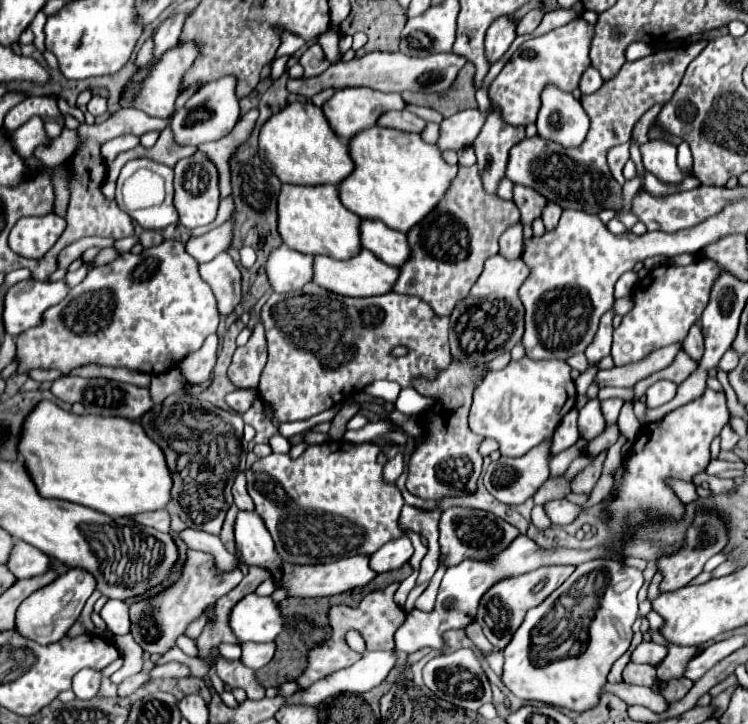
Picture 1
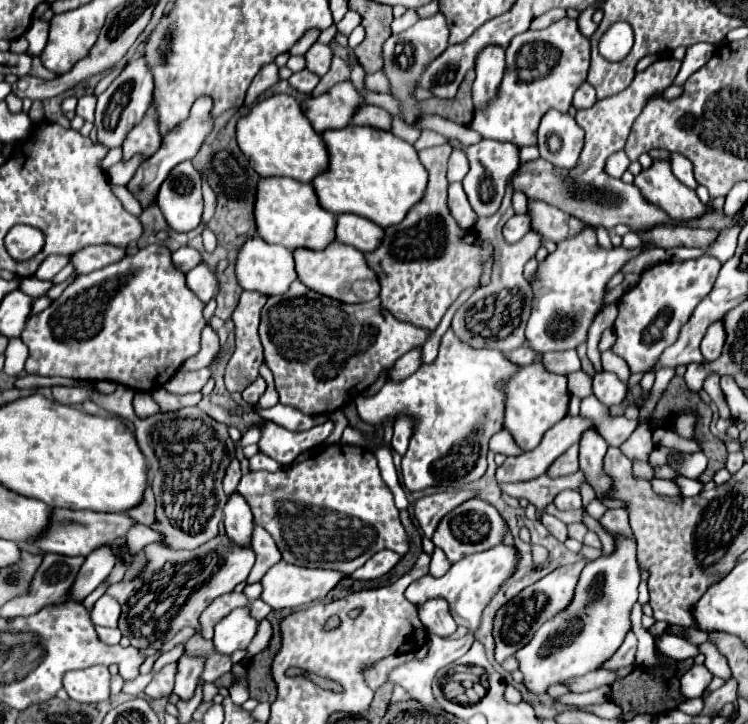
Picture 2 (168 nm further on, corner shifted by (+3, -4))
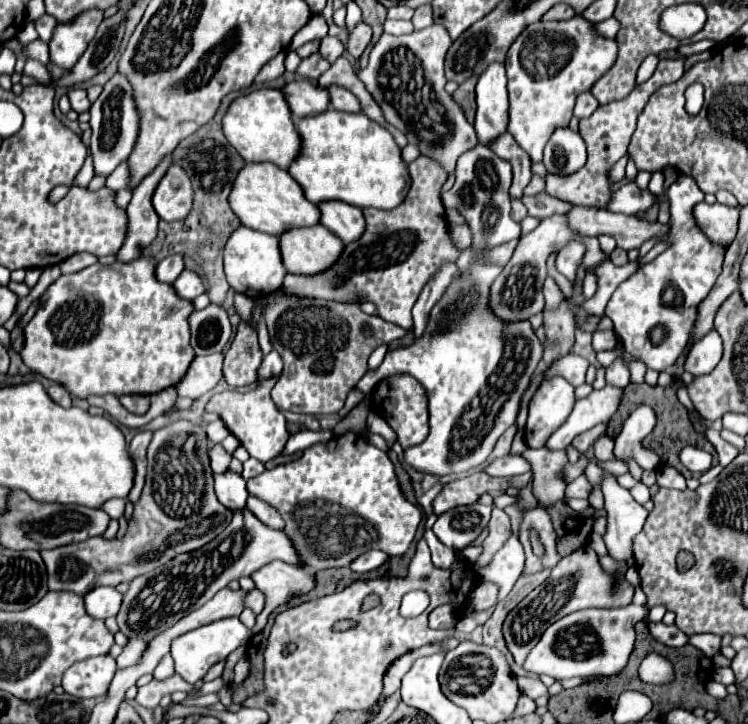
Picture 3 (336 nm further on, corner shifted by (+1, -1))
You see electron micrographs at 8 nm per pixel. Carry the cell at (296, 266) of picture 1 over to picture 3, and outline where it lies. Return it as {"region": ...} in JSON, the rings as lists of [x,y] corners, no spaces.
{"region":[[[238,226],[226,246],[224,246],[224,272],[228,278],[228,284],[250,298],[260,298],[266,294],[272,294],[282,286],[282,278],[286,274],[286,268],[282,266],[282,256],[278,250],[278,238],[266,232],[248,230],[246,226]]]}

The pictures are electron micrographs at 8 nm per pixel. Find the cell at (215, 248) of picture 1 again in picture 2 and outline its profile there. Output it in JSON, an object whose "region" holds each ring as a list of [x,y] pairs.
{"region":[[[186,245],[186,247],[180,247],[178,251],[172,253],[172,261],[174,261],[174,265],[176,265],[180,271],[188,273],[192,267],[196,267],[196,265],[202,263],[202,253],[200,253],[198,249]]]}

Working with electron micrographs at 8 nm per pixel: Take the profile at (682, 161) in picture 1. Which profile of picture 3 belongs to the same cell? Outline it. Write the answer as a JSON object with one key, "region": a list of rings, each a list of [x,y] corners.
{"region":[[[680,174],[680,178],[666,190],[666,198],[670,200],[670,228],[666,236],[662,238],[668,242],[668,248],[658,254],[652,262],[636,270],[628,280],[624,280],[616,292],[612,294],[608,306],[606,306],[606,316],[614,322],[614,332],[620,336],[622,346],[638,356],[648,368],[662,372],[666,366],[674,364],[676,358],[682,354],[684,346],[688,344],[690,330],[696,322],[696,308],[706,298],[706,294],[712,290],[716,278],[722,272],[722,262],[724,262],[724,248],[720,244],[714,244],[696,224],[694,220],[694,206],[704,200],[704,192],[698,188],[694,178]]]}

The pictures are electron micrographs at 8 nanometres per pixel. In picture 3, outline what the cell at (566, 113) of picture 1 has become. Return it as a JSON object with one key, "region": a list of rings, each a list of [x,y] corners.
{"region":[[[558,128],[544,148],[544,166],[550,174],[568,176],[586,164],[586,144],[578,132]]]}

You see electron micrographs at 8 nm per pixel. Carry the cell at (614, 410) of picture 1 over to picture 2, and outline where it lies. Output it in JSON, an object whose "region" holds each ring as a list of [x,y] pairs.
{"region":[[[598,373],[594,375],[594,395],[606,407],[616,407],[626,397],[626,385],[614,373]]]}

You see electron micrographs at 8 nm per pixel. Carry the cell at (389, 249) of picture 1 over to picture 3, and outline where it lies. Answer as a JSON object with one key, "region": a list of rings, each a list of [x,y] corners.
{"region":[[[320,202],[320,224],[334,232],[344,244],[354,242],[358,234],[362,234],[366,222],[362,218],[362,210],[356,206],[348,206],[346,202]]]}

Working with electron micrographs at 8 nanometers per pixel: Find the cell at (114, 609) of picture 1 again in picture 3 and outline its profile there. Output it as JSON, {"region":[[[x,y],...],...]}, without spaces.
{"region":[[[98,586],[84,596],[86,612],[102,620],[106,620],[108,616],[116,616],[120,610],[120,602],[122,602],[122,594],[110,586]]]}

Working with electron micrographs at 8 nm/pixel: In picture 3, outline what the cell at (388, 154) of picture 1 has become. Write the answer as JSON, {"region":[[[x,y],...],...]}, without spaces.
{"region":[[[332,108],[318,116],[300,118],[294,124],[300,134],[302,150],[288,172],[296,178],[312,204],[342,200],[358,208],[392,210],[402,202],[408,190],[408,164],[402,162],[400,148],[388,130],[376,126],[376,122],[370,122],[360,112],[350,114]]]}

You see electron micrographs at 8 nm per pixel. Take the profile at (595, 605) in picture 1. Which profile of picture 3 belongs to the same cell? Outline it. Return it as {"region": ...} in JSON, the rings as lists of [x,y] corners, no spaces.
{"region":[[[604,474],[602,492],[606,500],[604,508],[608,512],[608,532],[604,542],[612,558],[626,562],[626,558],[634,554],[632,540],[642,530],[648,510],[640,506],[626,488],[618,486],[612,474]]]}

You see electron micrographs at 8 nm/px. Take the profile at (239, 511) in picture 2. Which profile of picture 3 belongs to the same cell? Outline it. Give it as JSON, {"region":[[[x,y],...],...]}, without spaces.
{"region":[[[232,470],[214,474],[214,490],[216,490],[218,500],[224,506],[230,506],[232,510],[240,510],[242,506],[246,506],[248,490],[246,490],[246,482],[240,474],[236,474]]]}

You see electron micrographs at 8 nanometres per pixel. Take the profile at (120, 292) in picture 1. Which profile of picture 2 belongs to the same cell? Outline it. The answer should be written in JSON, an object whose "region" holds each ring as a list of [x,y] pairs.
{"region":[[[148,245],[112,265],[78,275],[48,309],[28,319],[22,333],[22,341],[30,351],[26,373],[70,379],[108,379],[136,391],[160,389],[188,357],[200,351],[200,335],[206,327],[202,311],[204,303],[188,289],[186,273],[172,263],[172,251],[166,245]]]}

